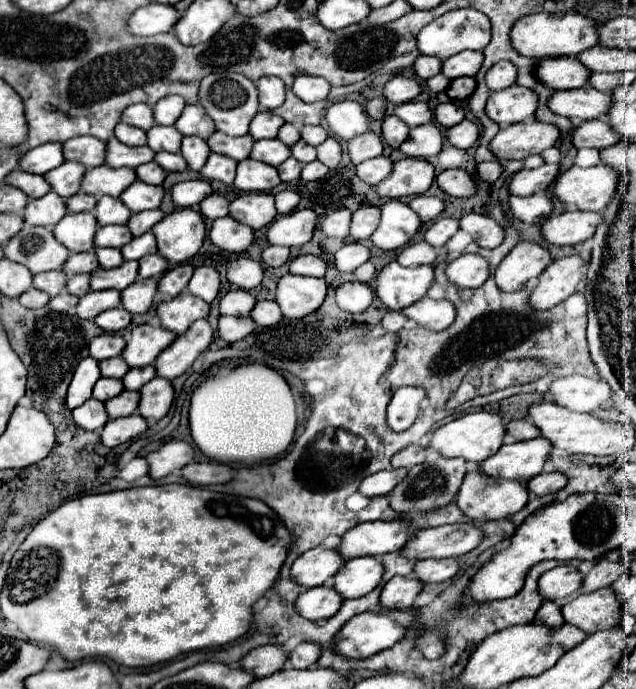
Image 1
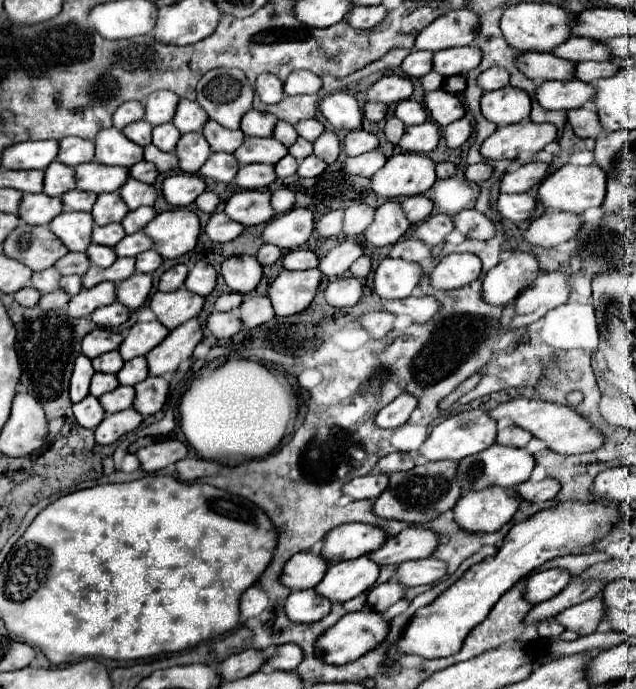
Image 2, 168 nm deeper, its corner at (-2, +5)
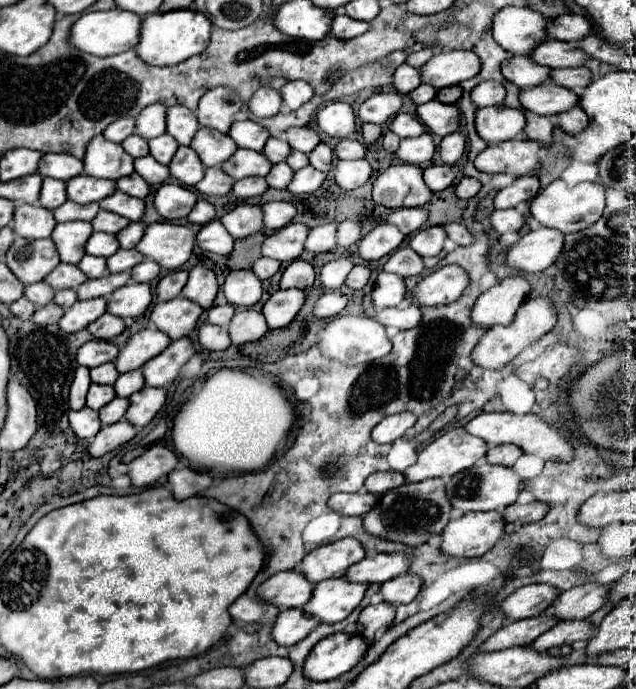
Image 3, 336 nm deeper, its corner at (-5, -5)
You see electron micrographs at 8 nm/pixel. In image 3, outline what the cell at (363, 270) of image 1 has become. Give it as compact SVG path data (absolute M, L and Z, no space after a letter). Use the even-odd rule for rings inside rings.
M358 265L354 267L350 273L348 273L348 279L346 279L346 285L350 289L362 289L370 279L370 269L366 265Z

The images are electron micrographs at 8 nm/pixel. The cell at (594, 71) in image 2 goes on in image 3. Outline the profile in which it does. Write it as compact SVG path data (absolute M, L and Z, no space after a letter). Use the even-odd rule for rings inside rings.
M570 67L570 69L550 69L550 81L562 85L566 89L586 87L592 81L592 73L586 67Z

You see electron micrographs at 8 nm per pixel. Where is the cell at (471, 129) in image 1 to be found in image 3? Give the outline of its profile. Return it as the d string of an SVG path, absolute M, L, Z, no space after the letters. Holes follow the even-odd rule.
M460 131L446 135L442 139L442 143L440 143L440 157L442 157L442 161L446 165L454 165L462 157L464 145L466 145L466 139L464 139L464 135Z

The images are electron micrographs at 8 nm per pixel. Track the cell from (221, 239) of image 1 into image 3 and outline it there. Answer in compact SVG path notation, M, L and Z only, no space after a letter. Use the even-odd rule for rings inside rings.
M214 219L214 221L210 221L208 225L204 225L204 227L198 231L196 243L198 243L198 247L202 247L204 251L228 255L228 253L232 251L234 239L232 239L232 235L224 229L224 225L222 225L218 219Z

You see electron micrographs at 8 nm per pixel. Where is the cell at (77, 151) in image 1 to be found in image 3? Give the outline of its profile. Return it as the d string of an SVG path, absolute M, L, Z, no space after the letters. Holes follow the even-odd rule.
M46 153L46 155L42 155L42 159L38 163L38 173L42 177L52 177L52 179L60 179L60 181L80 175L82 169L84 169L84 163L66 153Z

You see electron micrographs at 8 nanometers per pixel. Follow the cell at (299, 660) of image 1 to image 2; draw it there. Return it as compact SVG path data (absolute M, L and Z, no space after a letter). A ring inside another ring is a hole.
M295 643L281 645L277 653L267 659L267 663L271 663L275 669L281 669L281 671L295 671L301 661L303 661L303 649Z

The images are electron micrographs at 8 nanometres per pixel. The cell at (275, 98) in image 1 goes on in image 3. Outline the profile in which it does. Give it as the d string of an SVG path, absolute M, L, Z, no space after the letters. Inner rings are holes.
M260 87L248 101L248 109L256 117L274 117L282 107L282 97L270 87Z

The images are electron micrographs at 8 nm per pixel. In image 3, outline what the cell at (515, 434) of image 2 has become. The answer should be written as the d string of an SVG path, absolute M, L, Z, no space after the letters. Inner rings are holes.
M498 445L486 453L486 461L492 465L512 467L520 455L522 455L522 451L516 445Z

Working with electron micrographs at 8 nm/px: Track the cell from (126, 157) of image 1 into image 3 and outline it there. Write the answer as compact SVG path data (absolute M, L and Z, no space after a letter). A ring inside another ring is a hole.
M96 135L88 147L86 155L82 159L84 163L84 175L100 177L100 179L120 179L124 175L134 173L132 157L122 149L122 145L106 141L102 135Z

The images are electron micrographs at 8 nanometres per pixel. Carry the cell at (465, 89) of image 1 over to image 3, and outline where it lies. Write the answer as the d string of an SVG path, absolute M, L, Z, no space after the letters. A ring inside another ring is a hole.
M452 85L452 87L440 89L438 95L436 95L436 99L440 103L456 103L460 99L460 95L462 95L462 87L460 85Z

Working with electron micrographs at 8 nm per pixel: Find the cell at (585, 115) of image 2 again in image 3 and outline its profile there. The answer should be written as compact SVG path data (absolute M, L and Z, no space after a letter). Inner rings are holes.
M574 105L572 109L558 113L558 125L562 131L574 135L574 133L580 133L588 125L588 115L578 105Z

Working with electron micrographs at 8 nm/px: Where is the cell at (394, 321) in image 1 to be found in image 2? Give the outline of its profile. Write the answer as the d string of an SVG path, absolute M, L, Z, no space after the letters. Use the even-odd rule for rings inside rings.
M373 311L373 313L365 313L359 323L369 331L369 335L373 339L381 339L385 337L391 329L393 329L393 321L395 315L389 311Z

